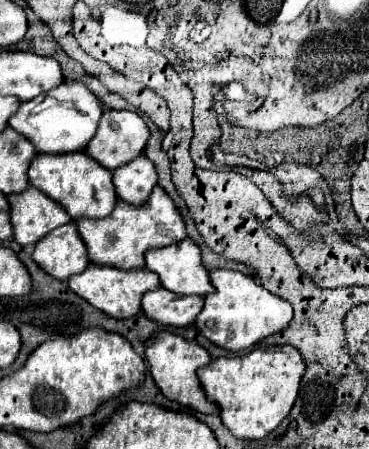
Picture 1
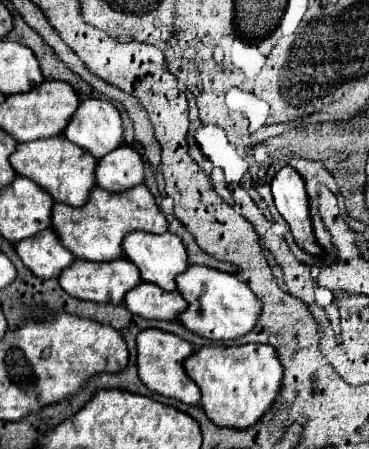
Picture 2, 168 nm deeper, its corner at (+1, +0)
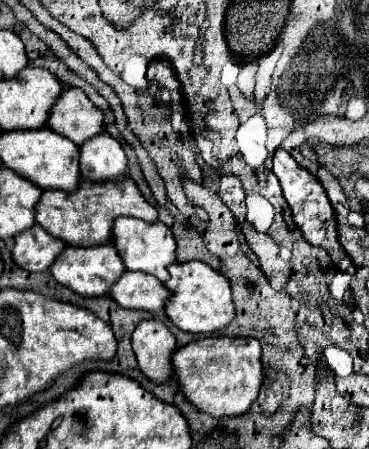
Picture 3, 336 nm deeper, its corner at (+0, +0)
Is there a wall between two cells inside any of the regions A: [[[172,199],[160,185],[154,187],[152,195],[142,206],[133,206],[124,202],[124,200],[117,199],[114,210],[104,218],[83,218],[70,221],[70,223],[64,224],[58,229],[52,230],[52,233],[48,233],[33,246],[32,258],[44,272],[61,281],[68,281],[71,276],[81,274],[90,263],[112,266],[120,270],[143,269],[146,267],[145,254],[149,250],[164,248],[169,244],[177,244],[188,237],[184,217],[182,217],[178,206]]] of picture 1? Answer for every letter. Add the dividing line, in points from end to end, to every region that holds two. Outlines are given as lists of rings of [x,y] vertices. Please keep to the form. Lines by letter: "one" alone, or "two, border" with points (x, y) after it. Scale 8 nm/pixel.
A: two, border (75, 221), (74, 223), (85, 245), (90, 262)

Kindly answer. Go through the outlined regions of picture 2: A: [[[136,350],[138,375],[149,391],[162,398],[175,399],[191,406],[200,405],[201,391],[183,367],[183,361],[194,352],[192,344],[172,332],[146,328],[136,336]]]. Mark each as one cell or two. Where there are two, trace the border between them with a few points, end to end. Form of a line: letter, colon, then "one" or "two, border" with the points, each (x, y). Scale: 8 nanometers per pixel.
A: one

